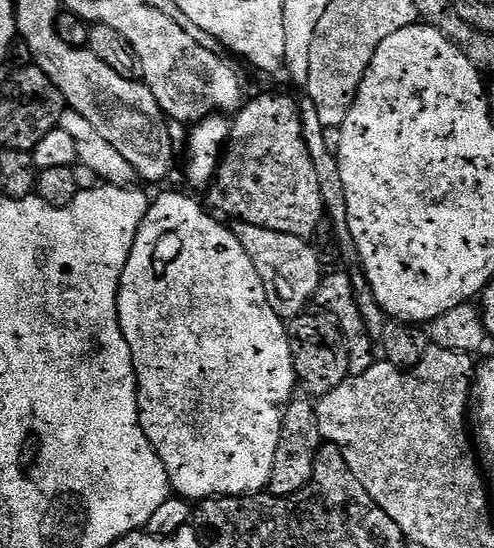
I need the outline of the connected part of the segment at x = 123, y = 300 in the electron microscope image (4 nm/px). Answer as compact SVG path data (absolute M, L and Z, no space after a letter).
M162 193L158 198L155 196L132 243L132 251L128 255L128 263L118 288L118 322L132 351L138 384L140 427L144 427L148 443L152 443L156 455L160 455L160 463L164 463L164 471L168 471L171 490L191 503L204 501L207 497L244 497L263 492L269 486L272 463L276 463L276 446L280 443L284 411L296 393L287 322L278 317L276 311L272 311L264 283L260 283L260 275L256 275L256 267L252 267L252 259L248 259L248 251L244 251L240 239L236 239L233 228L229 224L221 225L217 221L219 218L213 212L210 213L202 210L200 202L182 193Z

